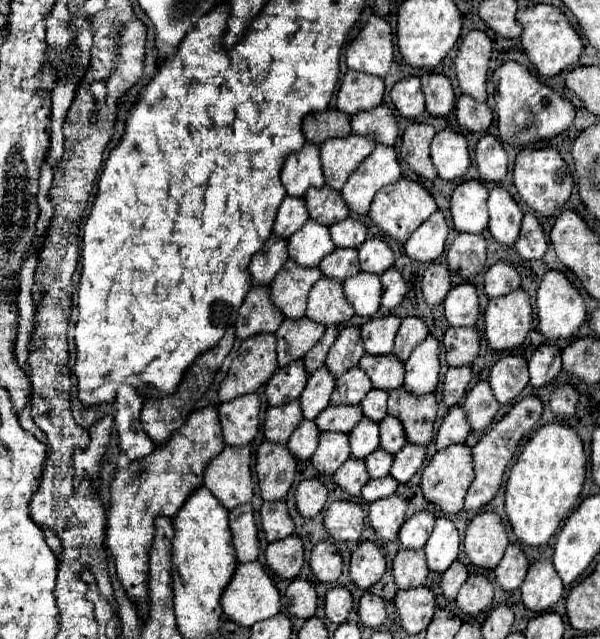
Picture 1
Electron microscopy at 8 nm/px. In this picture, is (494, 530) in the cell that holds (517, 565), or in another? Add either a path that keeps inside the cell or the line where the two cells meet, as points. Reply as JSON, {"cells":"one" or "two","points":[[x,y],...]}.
{"cells":"two","points":[[494,570],[499,565],[499,562],[501,561],[501,558],[503,558],[507,546],[510,546],[510,544]]}

